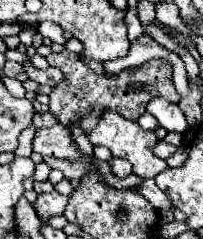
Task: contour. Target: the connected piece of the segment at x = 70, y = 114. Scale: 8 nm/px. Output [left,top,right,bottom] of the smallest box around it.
[46,50,181,134]

